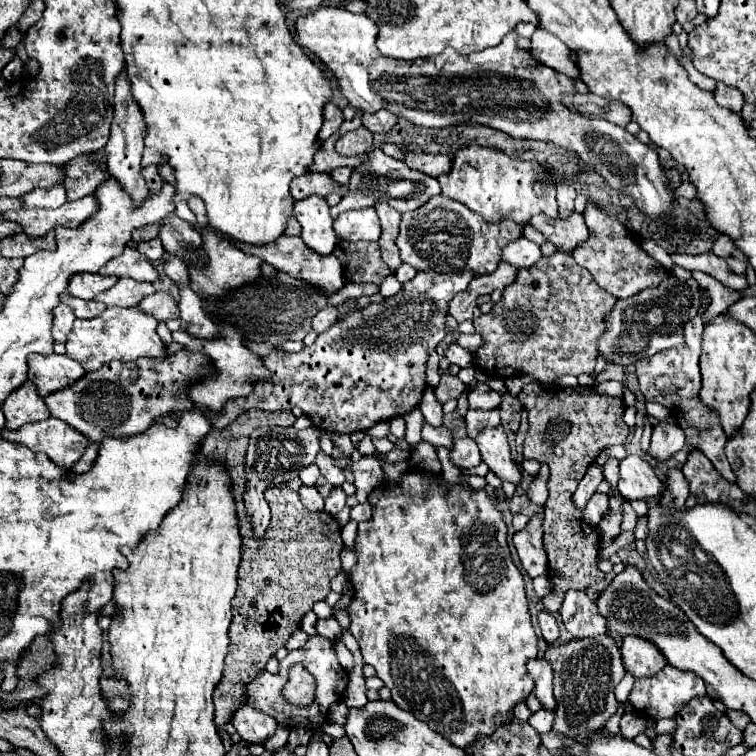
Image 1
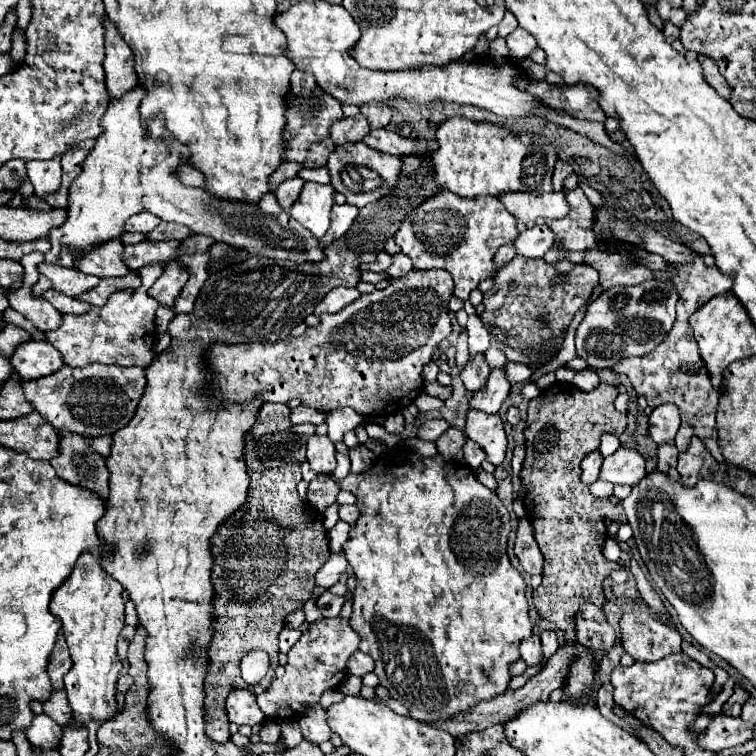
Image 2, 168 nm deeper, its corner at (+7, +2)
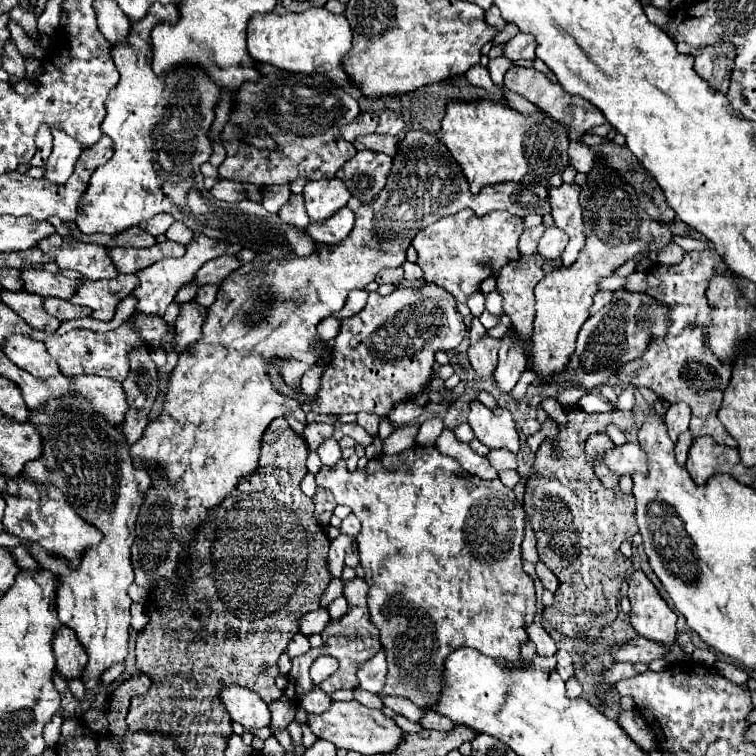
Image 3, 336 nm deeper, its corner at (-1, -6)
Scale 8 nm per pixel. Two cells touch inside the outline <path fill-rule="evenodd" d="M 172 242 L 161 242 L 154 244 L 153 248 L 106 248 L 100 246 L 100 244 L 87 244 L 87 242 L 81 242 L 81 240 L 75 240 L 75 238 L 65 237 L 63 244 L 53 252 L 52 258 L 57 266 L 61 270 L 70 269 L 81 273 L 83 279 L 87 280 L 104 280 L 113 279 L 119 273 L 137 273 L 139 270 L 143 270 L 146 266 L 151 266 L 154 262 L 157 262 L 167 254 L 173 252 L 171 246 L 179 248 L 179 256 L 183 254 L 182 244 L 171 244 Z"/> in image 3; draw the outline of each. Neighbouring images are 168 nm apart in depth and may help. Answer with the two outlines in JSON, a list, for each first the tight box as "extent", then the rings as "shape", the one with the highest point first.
[{"extent":[52,237,120,280],"shape":[[[72,237],[64,238],[63,244],[53,252],[52,258],[61,270],[75,270],[87,280],[113,279],[120,273],[105,246],[87,244]]]},{"extent":[107,242,183,273],"shape":[[[161,242],[154,244],[153,248],[107,248],[107,252],[110,252],[111,259],[113,259],[114,265],[117,267],[117,271],[120,273],[137,273],[139,270],[143,270],[146,266],[151,266],[154,262],[157,262],[167,254],[173,252],[171,246],[179,248],[179,256],[183,254],[182,244],[171,244],[172,242]]]}]

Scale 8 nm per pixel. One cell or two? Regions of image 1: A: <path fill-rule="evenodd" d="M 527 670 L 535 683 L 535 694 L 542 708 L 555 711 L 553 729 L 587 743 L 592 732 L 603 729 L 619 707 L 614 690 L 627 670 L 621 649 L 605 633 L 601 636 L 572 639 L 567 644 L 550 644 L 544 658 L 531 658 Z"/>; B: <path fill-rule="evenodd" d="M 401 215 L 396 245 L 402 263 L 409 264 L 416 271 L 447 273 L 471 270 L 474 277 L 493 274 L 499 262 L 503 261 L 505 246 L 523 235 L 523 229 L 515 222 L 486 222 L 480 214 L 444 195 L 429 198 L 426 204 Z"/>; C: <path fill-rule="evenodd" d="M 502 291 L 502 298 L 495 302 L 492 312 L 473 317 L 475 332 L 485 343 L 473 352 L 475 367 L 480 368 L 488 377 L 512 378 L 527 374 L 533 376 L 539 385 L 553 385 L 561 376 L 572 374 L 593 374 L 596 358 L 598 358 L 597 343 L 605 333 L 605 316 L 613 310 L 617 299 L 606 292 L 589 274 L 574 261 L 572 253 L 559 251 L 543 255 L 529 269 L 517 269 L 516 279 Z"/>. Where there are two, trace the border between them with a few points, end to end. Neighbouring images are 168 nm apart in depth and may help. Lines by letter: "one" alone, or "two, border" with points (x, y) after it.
A: two, border (543, 658), (551, 665), (552, 669), (552, 694), (555, 700), (555, 710)
B: one
C: one

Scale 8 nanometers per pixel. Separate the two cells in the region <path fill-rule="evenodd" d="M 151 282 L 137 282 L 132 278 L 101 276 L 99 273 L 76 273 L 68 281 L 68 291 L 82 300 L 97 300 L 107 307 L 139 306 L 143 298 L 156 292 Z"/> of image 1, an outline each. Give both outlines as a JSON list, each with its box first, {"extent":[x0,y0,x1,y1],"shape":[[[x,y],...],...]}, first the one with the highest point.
[{"extent":[68,273,118,300],"shape":[[[76,273],[68,281],[68,291],[82,300],[93,300],[95,295],[109,290],[118,282],[116,276],[101,276],[99,273]]]},{"extent":[93,277,156,307],"shape":[[[122,277],[110,288],[101,294],[95,295],[93,300],[103,302],[107,307],[139,306],[143,298],[151,296],[156,292],[151,282],[137,282],[132,278]]]}]

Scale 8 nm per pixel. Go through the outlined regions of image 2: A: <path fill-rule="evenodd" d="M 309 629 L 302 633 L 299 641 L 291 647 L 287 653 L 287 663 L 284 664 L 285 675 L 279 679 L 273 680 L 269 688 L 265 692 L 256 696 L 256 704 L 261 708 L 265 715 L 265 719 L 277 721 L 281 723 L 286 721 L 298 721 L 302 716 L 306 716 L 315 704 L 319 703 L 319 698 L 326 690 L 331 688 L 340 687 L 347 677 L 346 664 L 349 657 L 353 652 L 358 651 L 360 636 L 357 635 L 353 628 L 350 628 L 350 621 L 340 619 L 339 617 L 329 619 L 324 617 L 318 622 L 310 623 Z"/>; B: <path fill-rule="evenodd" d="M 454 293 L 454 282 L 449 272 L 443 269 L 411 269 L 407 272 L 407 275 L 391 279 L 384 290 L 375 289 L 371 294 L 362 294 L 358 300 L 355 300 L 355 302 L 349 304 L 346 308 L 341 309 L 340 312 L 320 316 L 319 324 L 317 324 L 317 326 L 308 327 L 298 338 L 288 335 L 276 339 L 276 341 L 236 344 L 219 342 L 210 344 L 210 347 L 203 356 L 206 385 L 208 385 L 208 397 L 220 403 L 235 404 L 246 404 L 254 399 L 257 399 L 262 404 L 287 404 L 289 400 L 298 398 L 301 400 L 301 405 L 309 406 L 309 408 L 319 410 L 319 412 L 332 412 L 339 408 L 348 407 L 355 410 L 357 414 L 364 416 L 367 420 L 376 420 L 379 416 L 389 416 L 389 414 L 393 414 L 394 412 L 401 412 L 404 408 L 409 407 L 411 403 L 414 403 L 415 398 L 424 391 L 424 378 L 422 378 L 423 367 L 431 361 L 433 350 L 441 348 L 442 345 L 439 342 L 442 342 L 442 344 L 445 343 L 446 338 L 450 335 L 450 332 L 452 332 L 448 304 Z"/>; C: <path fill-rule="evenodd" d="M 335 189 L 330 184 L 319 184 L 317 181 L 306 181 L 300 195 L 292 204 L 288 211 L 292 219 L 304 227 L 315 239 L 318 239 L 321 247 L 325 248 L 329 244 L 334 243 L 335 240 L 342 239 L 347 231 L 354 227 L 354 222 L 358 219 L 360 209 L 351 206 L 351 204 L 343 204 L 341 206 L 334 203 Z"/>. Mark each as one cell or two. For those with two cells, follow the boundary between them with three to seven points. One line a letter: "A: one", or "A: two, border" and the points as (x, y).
A: one
B: one
C: two, border (334, 203), (329, 213), (328, 228), (318, 239)

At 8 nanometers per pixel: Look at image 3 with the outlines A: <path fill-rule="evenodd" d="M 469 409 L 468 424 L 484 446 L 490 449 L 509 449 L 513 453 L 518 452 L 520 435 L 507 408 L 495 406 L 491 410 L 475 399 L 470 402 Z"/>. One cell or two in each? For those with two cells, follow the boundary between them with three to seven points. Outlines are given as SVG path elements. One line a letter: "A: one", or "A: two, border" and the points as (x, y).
A: one

